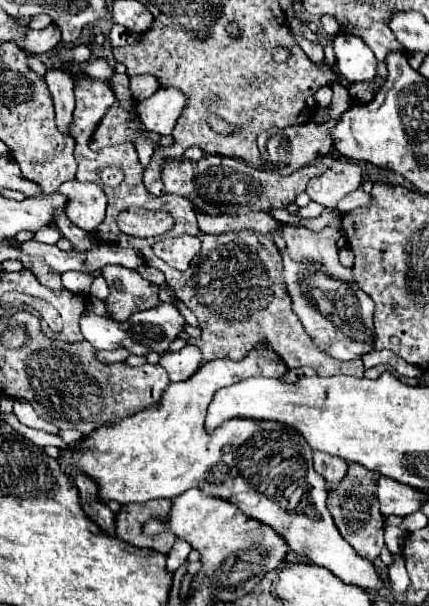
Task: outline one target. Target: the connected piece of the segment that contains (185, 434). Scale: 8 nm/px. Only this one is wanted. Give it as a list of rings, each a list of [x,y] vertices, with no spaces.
[[[269,348],[253,350],[241,362],[225,362],[225,360],[207,362],[189,380],[171,384],[165,390],[161,404],[155,404],[153,408],[143,408],[115,422],[105,422],[101,428],[93,430],[83,440],[69,444],[69,448],[61,448],[59,464],[63,470],[67,470],[65,474],[69,478],[73,478],[71,470],[83,472],[85,476],[93,478],[93,482],[99,488],[97,498],[103,504],[107,504],[109,500],[115,500],[119,504],[131,504],[131,502],[149,502],[155,498],[177,498],[189,488],[199,488],[205,496],[227,500],[235,504],[241,512],[245,512],[245,516],[261,520],[263,524],[271,526],[285,540],[291,552],[307,556],[317,566],[325,566],[343,582],[379,590],[383,588],[383,582],[377,576],[375,566],[369,560],[359,558],[357,552],[343,540],[337,526],[333,524],[333,518],[325,506],[327,484],[313,470],[313,450],[295,428],[287,428],[285,424],[279,422],[235,418],[221,424],[211,434],[203,430],[207,406],[219,388],[235,384],[249,376],[283,378],[285,370],[287,370],[285,362]]]

